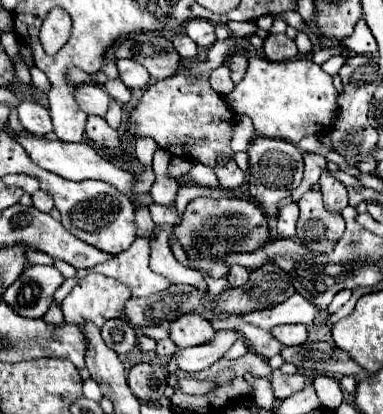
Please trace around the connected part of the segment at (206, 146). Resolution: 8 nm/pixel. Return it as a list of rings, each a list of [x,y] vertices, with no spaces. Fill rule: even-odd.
[[[232,35],[224,41],[216,41],[208,49],[208,57],[204,61],[186,61],[184,73],[176,73],[168,79],[162,79],[162,81],[156,81],[154,85],[150,85],[150,89],[142,95],[140,103],[136,105],[136,109],[130,115],[130,121],[136,125],[136,137],[152,137],[170,155],[176,155],[176,157],[184,155],[186,159],[196,159],[202,165],[212,167],[214,173],[218,175],[220,187],[228,189],[228,191],[236,191],[246,183],[246,175],[236,165],[234,151],[230,149],[230,139],[232,139],[232,131],[238,123],[238,117],[228,107],[226,99],[220,93],[216,93],[208,81],[210,81],[210,73],[216,67],[226,63],[226,59],[234,53],[236,45],[242,39],[244,37]],[[194,71],[200,73],[200,79],[196,79],[196,81],[194,81]],[[220,153],[230,157],[226,167],[216,165],[216,157]]]

